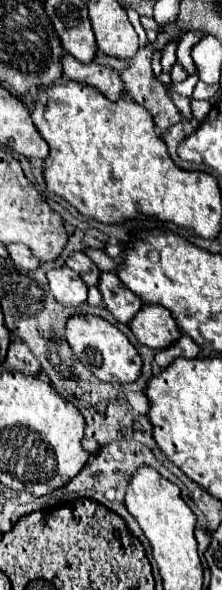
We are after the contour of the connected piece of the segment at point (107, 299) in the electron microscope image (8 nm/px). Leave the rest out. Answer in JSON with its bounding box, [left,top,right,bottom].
[98,271,142,323]

